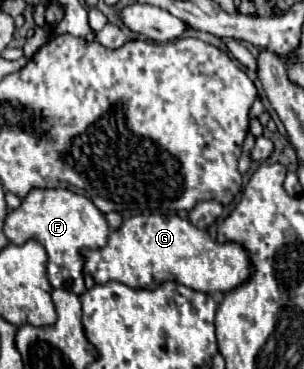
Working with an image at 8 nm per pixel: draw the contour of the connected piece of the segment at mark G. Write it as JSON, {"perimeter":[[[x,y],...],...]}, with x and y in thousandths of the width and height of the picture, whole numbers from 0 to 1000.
{"perimeter":[[[579,580],[428,585],[395,607],[395,618],[362,629],[355,661],[342,672],[263,678],[263,694],[276,705],[276,743],[296,743],[316,770],[382,759],[382,764],[401,764],[401,770],[434,775],[434,780],[507,780],[526,764],[579,759],[586,770],[605,770],[632,786],[704,797],[704,791],[750,791],[829,748],[829,715],[822,715],[822,699],[816,699],[816,683],[803,678],[803,667],[770,661],[770,656],[724,661],[724,656],[697,650],[678,623],[645,618],[638,607],[625,607],[618,596],[605,596]]]}

